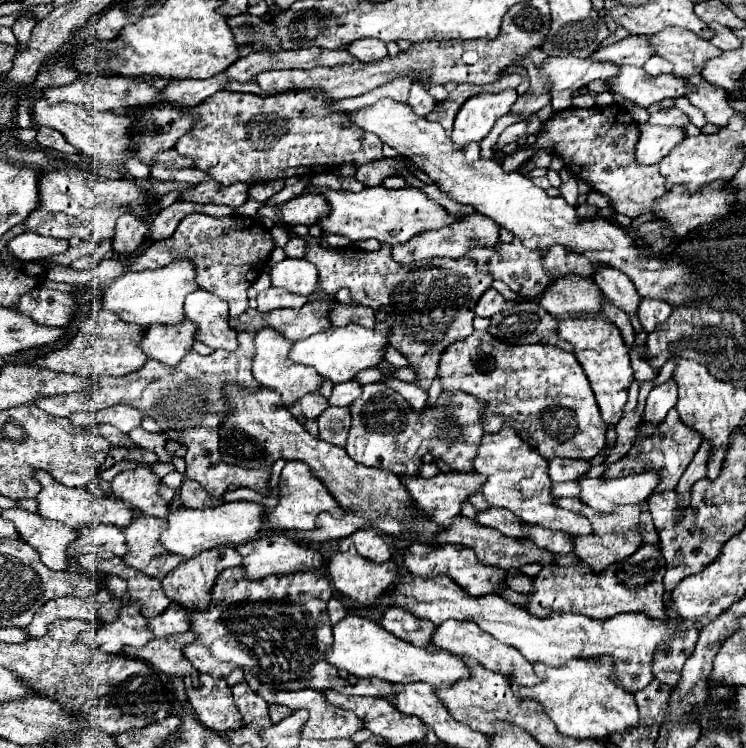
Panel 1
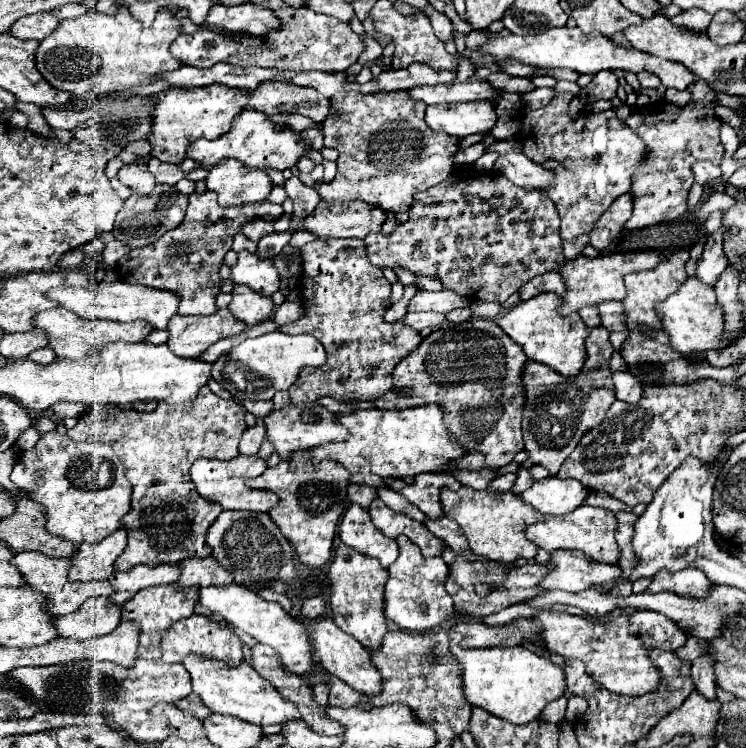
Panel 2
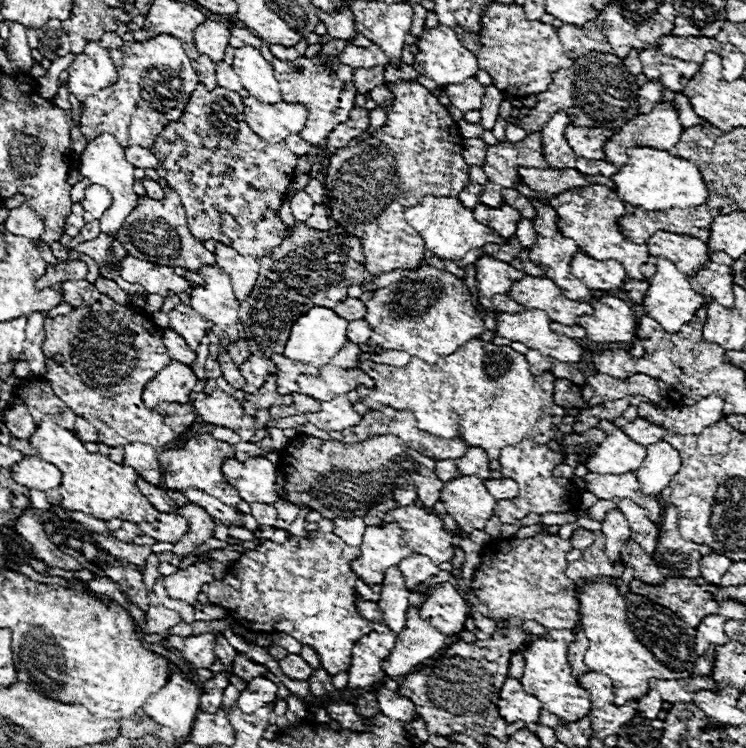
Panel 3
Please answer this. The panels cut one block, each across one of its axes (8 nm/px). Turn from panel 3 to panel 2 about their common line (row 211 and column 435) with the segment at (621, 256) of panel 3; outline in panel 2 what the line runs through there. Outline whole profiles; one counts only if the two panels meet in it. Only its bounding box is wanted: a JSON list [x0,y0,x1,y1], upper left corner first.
[384,536,454,630]

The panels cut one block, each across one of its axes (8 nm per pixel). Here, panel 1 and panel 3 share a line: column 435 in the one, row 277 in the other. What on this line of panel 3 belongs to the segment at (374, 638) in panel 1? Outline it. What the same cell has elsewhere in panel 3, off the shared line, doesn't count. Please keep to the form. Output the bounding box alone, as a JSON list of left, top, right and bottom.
[642,258,706,332]

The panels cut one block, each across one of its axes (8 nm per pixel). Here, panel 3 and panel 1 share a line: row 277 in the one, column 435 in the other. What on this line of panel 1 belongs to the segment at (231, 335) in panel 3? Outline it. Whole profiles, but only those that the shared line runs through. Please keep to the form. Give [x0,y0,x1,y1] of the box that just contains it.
[318,186,460,244]

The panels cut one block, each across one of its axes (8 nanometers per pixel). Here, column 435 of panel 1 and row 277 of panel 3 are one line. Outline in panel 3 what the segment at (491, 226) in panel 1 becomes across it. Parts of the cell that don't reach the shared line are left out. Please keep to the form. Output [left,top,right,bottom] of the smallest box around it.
[216,242,258,302]

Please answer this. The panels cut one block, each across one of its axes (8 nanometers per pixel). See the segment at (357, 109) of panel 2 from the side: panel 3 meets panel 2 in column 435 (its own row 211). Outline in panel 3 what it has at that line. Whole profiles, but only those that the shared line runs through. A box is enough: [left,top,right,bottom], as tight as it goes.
[116,186,214,272]

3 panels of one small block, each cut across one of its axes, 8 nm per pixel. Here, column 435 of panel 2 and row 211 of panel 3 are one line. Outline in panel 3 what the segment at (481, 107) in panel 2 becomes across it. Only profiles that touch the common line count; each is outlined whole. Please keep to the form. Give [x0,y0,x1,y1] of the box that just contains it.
[80,134,136,236]

